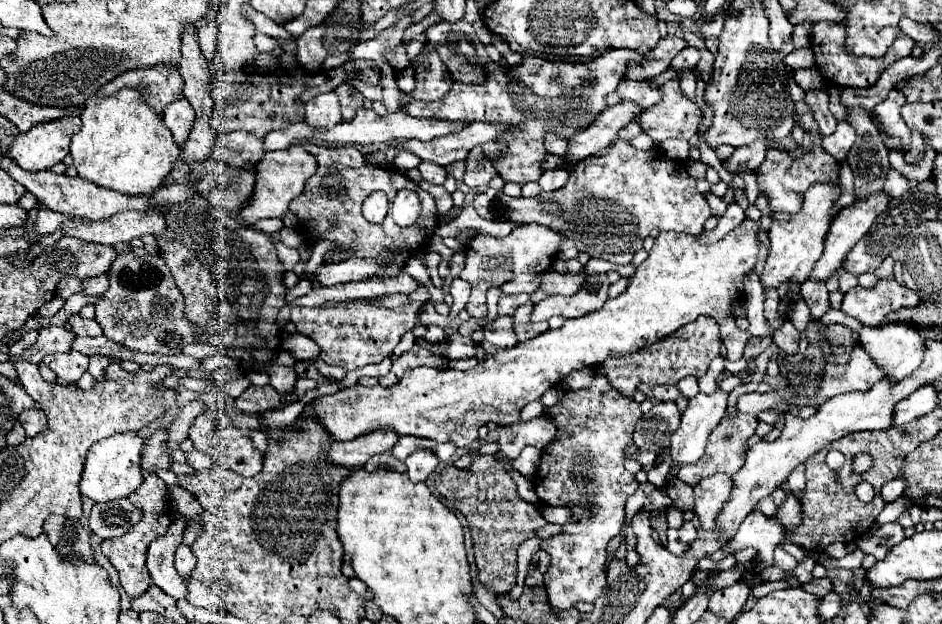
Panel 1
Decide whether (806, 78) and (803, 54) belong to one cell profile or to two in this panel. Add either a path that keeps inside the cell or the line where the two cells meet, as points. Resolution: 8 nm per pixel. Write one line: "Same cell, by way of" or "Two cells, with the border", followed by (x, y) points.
Two cells, with the border (792, 72), (797, 69), (811, 68), (816, 66)

